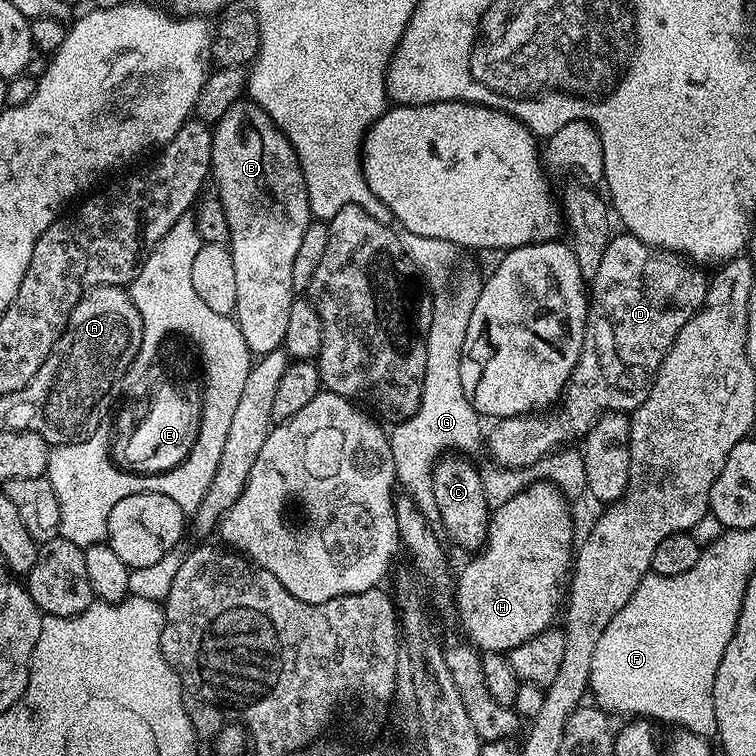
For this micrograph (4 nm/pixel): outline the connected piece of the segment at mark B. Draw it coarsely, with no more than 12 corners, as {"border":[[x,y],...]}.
{"border":[[257,104],[212,128],[234,319],[283,345],[310,223],[292,143]]}

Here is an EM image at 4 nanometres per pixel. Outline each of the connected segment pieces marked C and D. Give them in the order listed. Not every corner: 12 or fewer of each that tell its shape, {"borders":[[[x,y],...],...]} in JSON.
{"borders":[[[452,450],[432,467],[443,535],[488,541],[480,468]],[[613,235],[582,354],[547,414],[505,416],[486,452],[521,468],[635,412],[710,276]]]}

